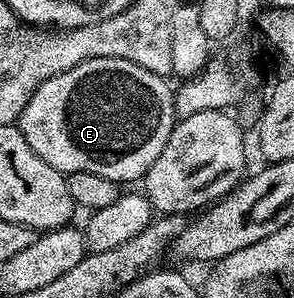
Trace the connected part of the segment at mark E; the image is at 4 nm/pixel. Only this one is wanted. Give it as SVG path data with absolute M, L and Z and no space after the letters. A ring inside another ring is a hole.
M89 59L41 83L41 87L33 91L33 99L29 99L17 124L29 147L33 147L33 151L41 155L41 159L45 159L49 167L64 175L89 171L89 175L105 175L105 179L120 183L138 182L147 176L149 167L153 167L157 155L161 155L169 135L175 130L175 94L172 86L167 84L168 78L153 75L153 71L145 71L145 67L129 63L129 59Z

